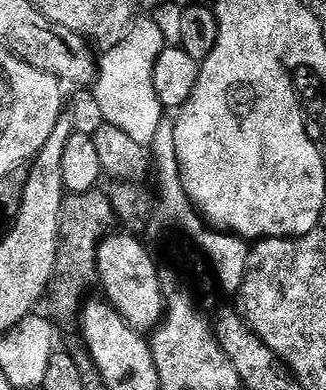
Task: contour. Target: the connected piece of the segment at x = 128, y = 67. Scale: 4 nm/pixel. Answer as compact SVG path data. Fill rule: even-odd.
M139 18L122 38L120 45L105 52L98 63L96 82L92 94L99 103L106 123L121 129L141 147L153 146L156 131L164 122L164 108L156 97L156 85L152 85L152 73L160 53L168 46L168 39L150 19Z

